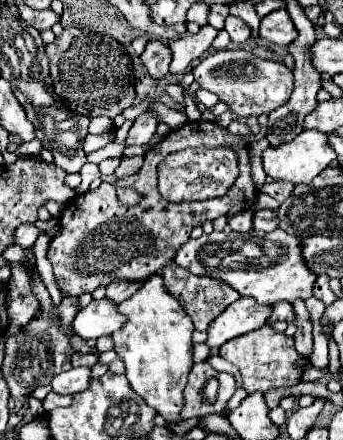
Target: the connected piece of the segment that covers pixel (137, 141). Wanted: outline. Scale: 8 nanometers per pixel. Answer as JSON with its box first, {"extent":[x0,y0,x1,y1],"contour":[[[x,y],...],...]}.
{"extent":[126,111,160,145],"contour":[[[150,111],[136,117],[136,121],[134,121],[134,125],[132,125],[130,133],[128,133],[126,145],[146,145],[152,139],[152,135],[156,133],[158,123],[160,123],[158,115],[150,113]]]}

